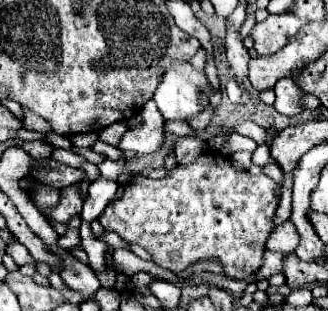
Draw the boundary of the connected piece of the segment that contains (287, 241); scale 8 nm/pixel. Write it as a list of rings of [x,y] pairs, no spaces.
[[[285,221],[271,231],[265,249],[279,251],[285,255],[285,253],[293,253],[297,249],[297,245],[299,245],[299,233],[297,233],[295,225],[291,225],[291,221]]]

